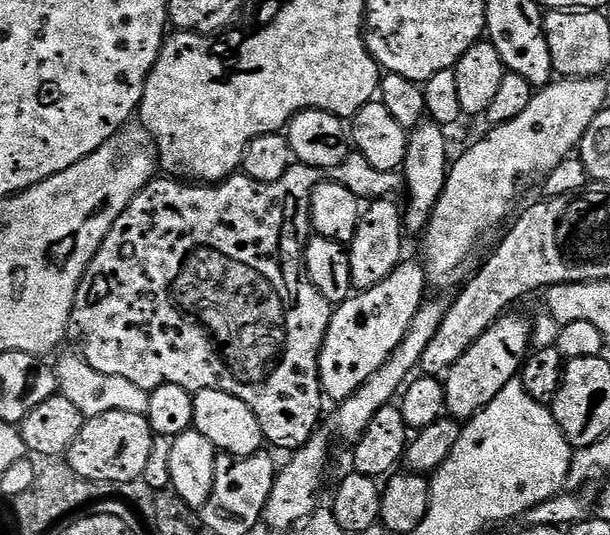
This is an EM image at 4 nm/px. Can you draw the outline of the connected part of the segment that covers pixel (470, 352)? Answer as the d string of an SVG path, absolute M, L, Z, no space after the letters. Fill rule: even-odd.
M516 312L504 313L484 334L475 341L446 371L443 387L447 401L447 414L458 420L466 420L480 414L487 405L505 388L505 384L516 381L523 363L533 346L533 326Z

